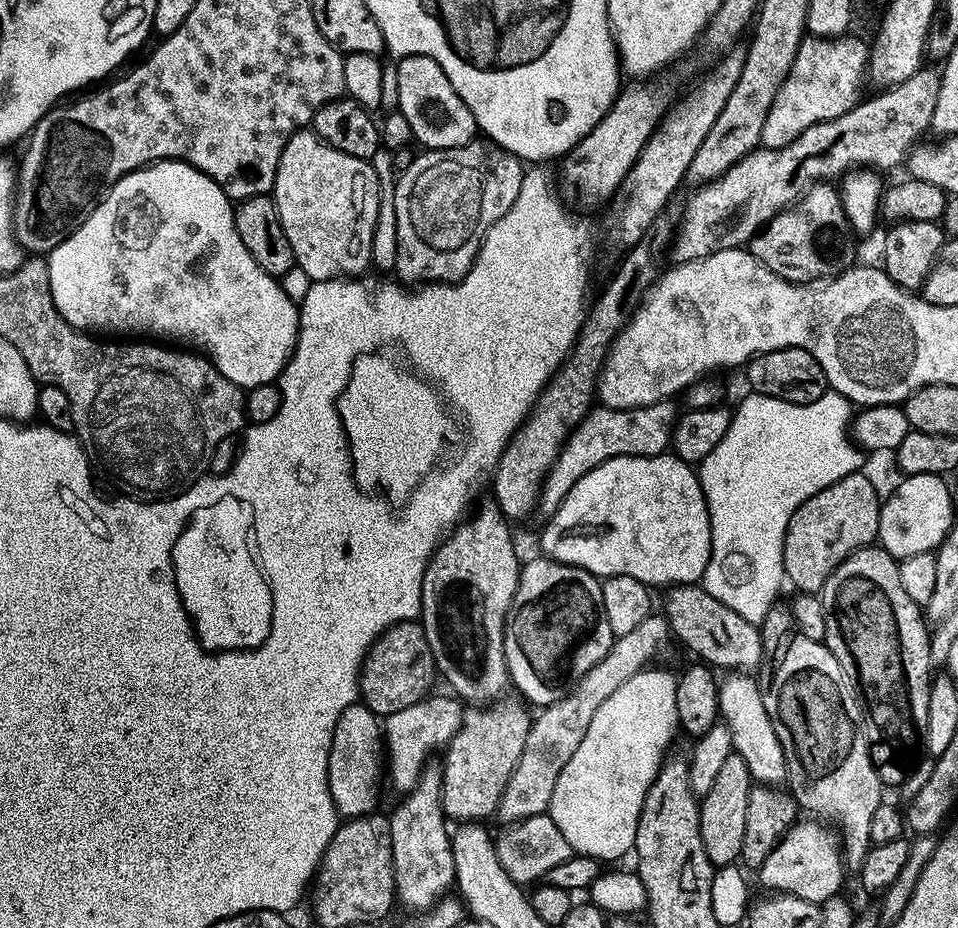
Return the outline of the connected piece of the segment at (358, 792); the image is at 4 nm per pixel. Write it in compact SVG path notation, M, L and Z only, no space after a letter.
M363 702L346 706L334 726L328 759L330 798L341 817L370 816L377 811L385 752L381 717L375 716Z

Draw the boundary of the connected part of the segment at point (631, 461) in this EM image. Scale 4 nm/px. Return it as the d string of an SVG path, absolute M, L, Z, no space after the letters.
M675 454L623 456L622 458L614 458L613 460L602 462L602 466L590 470L590 474L586 474L582 478L578 478L578 482L574 482L570 494L566 494L566 498L560 503L556 513L547 517L546 523L548 525L545 526L544 533L540 536L540 548L544 551L541 553L549 560L557 560L563 564L581 568L597 578L629 576L630 578L638 578L638 582L649 586L655 586L655 584L664 584L663 586L695 584L703 581L704 571L710 562L710 554L712 553L712 523L708 517L708 503L700 485L700 477L693 465L687 464L685 460L681 460Z

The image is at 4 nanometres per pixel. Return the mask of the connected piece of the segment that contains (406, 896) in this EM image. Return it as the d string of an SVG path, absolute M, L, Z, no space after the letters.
M439 763L424 765L418 782L393 812L390 812L390 838L392 839L392 865L396 879L399 903L408 908L431 910L444 892L456 883L454 854L449 825L444 815L444 770Z

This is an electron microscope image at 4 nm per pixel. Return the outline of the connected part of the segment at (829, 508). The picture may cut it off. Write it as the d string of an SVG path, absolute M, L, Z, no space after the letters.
M859 470L846 474L838 482L826 486L818 494L798 506L788 523L786 538L784 539L784 575L800 591L800 594L816 594L824 587L826 578L834 571L851 552L860 548L867 548L878 537L878 526L880 525L881 497L876 497L877 485L870 479L864 478Z

